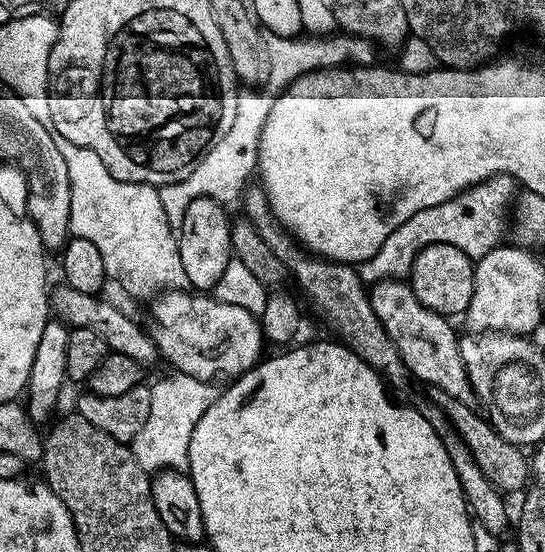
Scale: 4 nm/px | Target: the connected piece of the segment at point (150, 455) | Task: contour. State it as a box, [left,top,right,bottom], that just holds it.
[131,371,219,474]

